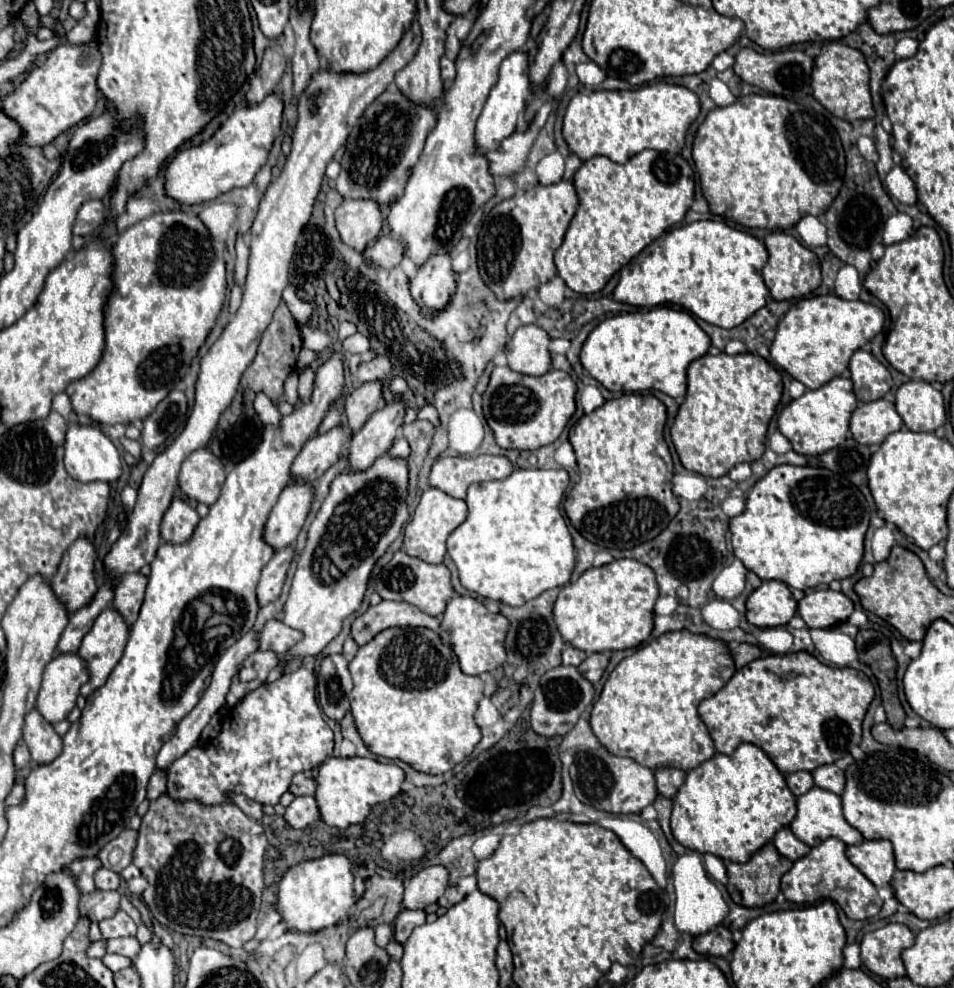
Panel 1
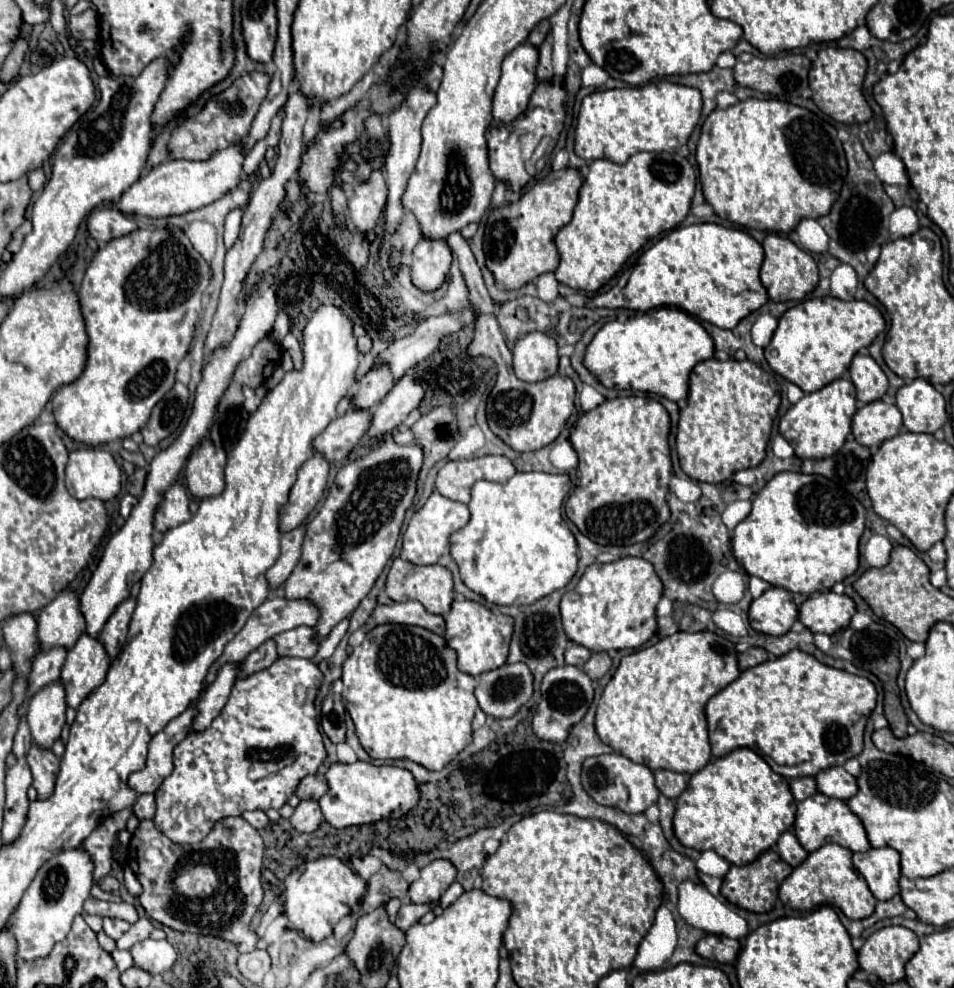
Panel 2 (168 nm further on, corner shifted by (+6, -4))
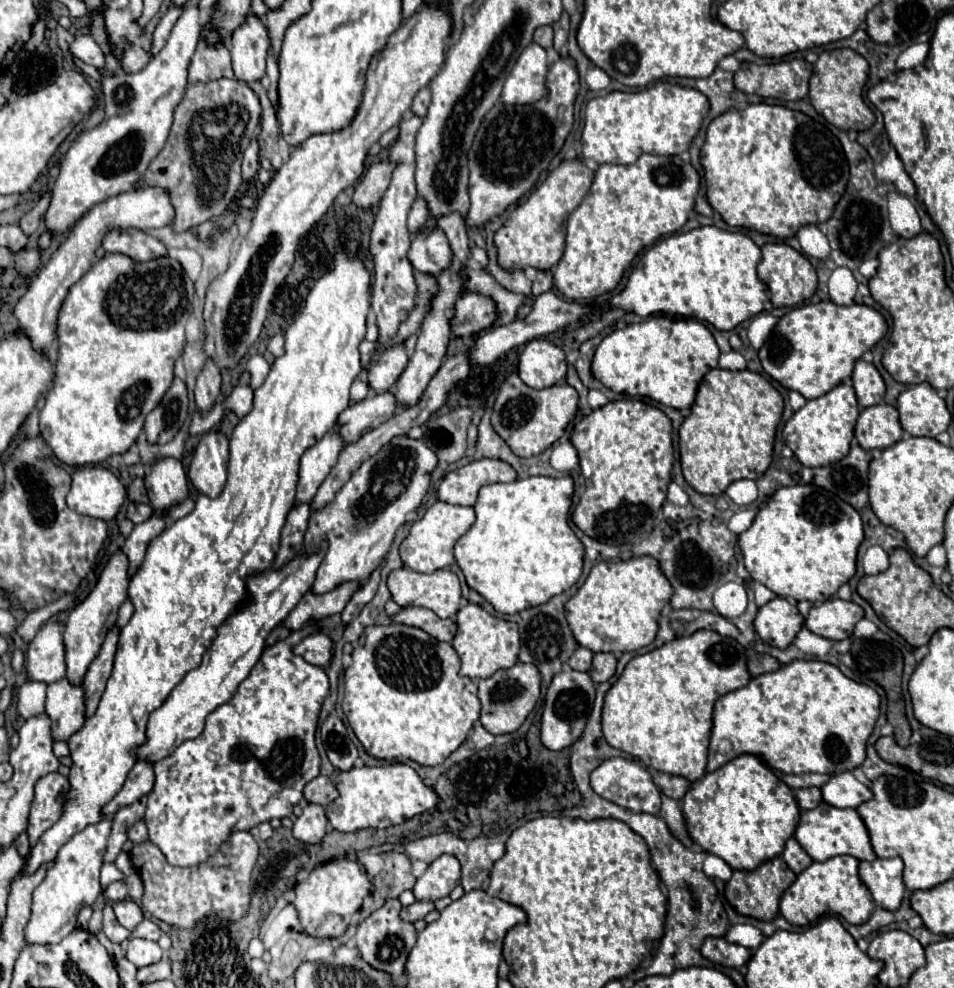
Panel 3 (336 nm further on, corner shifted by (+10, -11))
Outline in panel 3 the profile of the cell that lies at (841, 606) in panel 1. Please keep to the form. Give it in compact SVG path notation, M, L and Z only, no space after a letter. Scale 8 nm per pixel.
M834 597L810 609L806 617L806 627L820 637L842 641L852 635L854 625L862 617L864 617L864 609L860 605Z

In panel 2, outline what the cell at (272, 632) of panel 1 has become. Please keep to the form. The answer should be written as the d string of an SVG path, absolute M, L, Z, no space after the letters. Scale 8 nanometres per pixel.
M298 626L294 630L276 634L274 642L278 648L278 656L290 656L290 658L312 658L318 650L318 644L312 642L312 628L310 626Z

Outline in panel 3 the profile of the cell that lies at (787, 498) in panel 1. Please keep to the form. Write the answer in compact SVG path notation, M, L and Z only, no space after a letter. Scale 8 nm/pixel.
M792 485L778 489L766 507L762 507L748 531L744 531L738 541L744 555L744 565L750 577L778 597L794 601L824 601L836 595L838 587L844 585L856 573L856 555L864 539L862 519L852 505L836 497L834 493L820 489L816 485Z

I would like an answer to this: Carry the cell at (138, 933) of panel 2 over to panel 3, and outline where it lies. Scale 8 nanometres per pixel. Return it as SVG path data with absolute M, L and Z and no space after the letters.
M144 919L134 931L132 931L132 937L142 937L142 939L152 939L152 941L158 941L160 937L164 935L162 929L158 929L158 925L150 919Z

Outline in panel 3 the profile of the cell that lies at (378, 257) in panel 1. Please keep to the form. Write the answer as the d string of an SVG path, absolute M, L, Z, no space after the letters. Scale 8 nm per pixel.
M418 197L410 209L410 215L408 215L410 233L420 231L426 225L426 221L428 221L428 203L422 197Z

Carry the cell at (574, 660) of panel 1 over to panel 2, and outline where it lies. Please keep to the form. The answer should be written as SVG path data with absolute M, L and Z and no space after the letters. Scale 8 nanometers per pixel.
M568 644L568 650L564 652L564 660L566 660L566 664L572 664L572 666L576 666L576 668L582 668L584 664L586 664L586 660L590 658L590 650L588 648L584 648L584 646L578 646L578 644Z

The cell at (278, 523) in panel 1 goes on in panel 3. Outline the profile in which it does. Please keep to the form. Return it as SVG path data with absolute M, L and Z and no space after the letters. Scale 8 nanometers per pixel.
M334 425L322 439L318 439L302 455L296 503L310 503L312 501L320 483L326 479L330 469L336 465L342 449L344 449L344 441L338 433L338 425Z

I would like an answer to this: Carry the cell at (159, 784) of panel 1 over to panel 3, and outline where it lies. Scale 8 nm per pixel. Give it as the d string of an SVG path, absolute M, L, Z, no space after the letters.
M138 821L130 831L128 831L128 839L132 843L144 843L148 841L148 827L144 821Z

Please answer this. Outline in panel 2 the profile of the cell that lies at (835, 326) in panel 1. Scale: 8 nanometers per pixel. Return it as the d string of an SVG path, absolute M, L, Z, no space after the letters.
M824 296L824 298L810 298L804 300L796 306L792 306L790 310L784 312L784 316L778 320L778 328L772 336L772 342L764 348L764 356L770 364L770 368L784 376L786 380L794 382L798 388L802 388L804 392L816 392L822 386L826 386L832 380L838 380L850 366L854 354L864 348L870 346L872 340L884 330L884 318L880 314L878 308L874 308L872 304L864 302L864 300L838 300L832 296Z

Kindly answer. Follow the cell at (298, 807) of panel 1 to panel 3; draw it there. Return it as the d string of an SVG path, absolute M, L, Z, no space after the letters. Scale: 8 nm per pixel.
M322 805L304 807L302 815L294 821L294 837L302 843L320 843L328 831L328 817Z

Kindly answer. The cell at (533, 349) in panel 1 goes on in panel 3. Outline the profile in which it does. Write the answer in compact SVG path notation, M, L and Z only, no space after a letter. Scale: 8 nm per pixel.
M546 339L528 341L520 353L518 375L532 389L546 389L562 383L566 379L566 369L566 353Z

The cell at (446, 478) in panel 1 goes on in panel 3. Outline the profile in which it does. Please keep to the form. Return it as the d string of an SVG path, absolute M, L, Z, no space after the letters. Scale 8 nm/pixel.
M480 459L472 461L456 471L450 471L438 489L438 495L446 503L454 505L474 505L480 487L490 483L516 481L516 471L500 459Z

